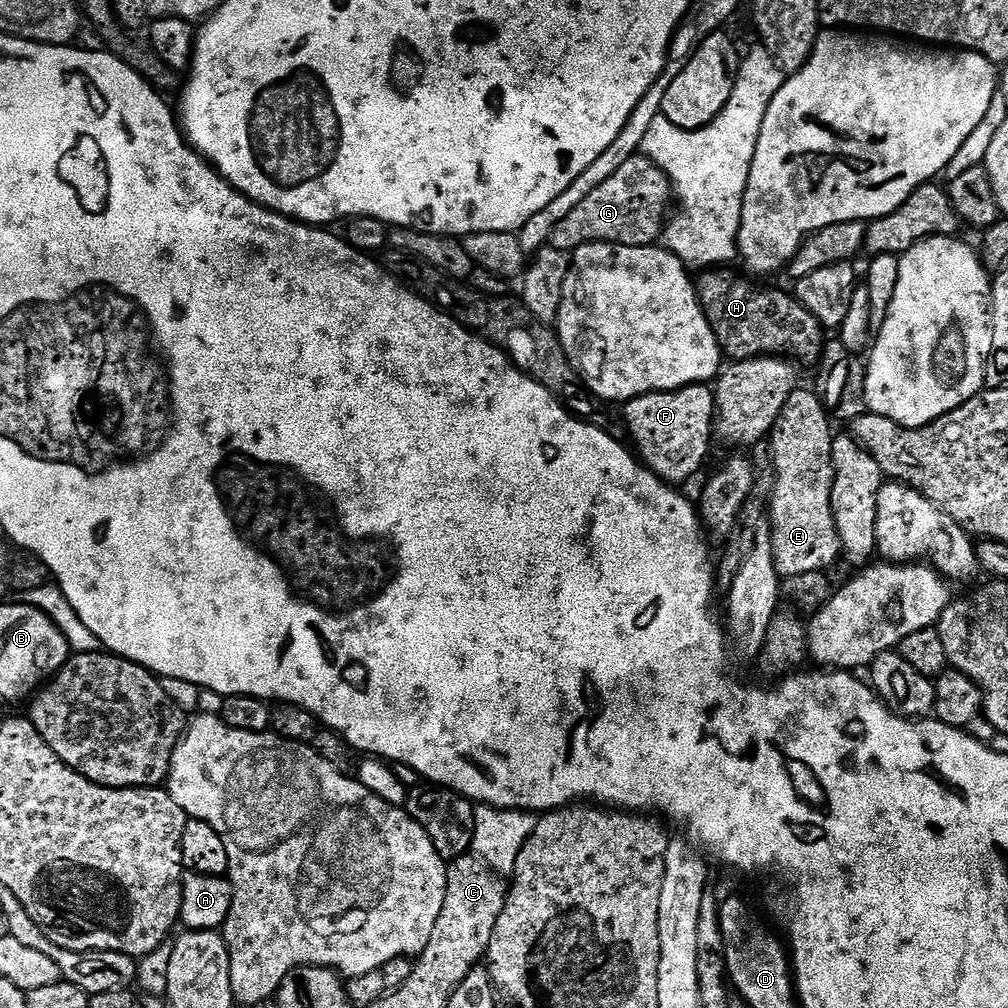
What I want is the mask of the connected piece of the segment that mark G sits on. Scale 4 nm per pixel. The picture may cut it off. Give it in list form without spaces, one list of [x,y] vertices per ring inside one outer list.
[[[637,154],[625,162],[602,186],[598,186],[558,226],[550,237],[551,247],[571,254],[584,244],[621,244],[647,248],[661,239],[666,217],[673,207],[672,183],[649,156]]]

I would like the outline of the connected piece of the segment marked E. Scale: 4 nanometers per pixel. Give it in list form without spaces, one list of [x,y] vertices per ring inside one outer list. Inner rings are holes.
[[[797,387],[786,398],[786,406],[778,414],[776,424],[770,433],[772,445],[772,465],[776,471],[776,481],[772,487],[770,501],[770,527],[774,560],[781,577],[787,578],[798,574],[810,574],[831,569],[831,564],[841,559],[840,539],[832,513],[832,432],[833,421],[822,406],[815,391]]]

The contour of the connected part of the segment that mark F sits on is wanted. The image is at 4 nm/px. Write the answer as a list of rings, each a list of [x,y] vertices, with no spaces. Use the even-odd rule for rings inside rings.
[[[691,384],[669,392],[651,392],[627,401],[623,405],[624,420],[628,423],[628,432],[636,443],[635,451],[639,459],[666,484],[680,486],[704,464],[708,451],[714,441],[714,417],[716,415],[716,398],[708,384]]]

